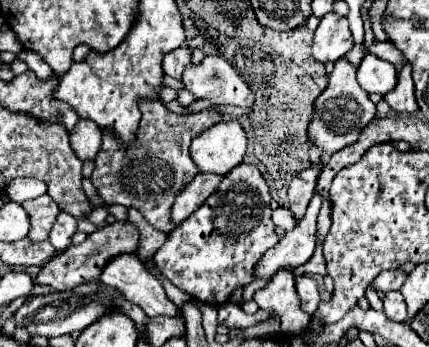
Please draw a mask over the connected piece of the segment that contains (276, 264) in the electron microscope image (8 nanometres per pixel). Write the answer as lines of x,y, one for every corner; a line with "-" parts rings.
311,197
305,217
297,223
297,227
273,247
269,249
259,265
255,265
253,279
269,279
283,267
299,267
307,263
315,249
315,225
321,209
321,197

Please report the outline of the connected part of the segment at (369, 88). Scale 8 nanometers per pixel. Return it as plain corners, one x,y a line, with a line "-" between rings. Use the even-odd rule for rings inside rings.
367,53
357,67
357,81
367,93
387,95
397,85
397,69
393,63

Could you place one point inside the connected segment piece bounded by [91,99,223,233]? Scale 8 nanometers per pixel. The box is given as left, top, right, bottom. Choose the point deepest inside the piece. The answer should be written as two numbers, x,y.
148,174

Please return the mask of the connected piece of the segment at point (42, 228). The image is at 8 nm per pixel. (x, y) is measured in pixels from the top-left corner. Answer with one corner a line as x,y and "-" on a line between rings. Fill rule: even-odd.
41,195
37,199
25,201
23,207
27,209
29,217
31,217
31,229
29,229
29,239
39,243
39,241
47,241
49,231
55,223
55,217
59,215
59,205
55,205
55,201
51,201
49,195

